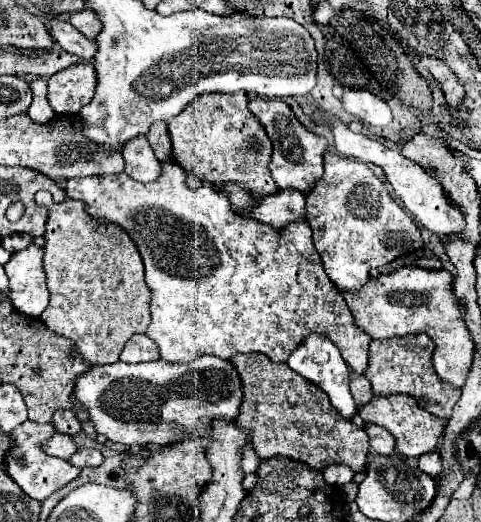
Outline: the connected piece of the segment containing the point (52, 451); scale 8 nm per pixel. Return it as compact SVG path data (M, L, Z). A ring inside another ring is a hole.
M56 432L50 440L42 444L42 452L46 452L48 456L58 456L62 460L68 460L76 452L76 444L68 434Z

